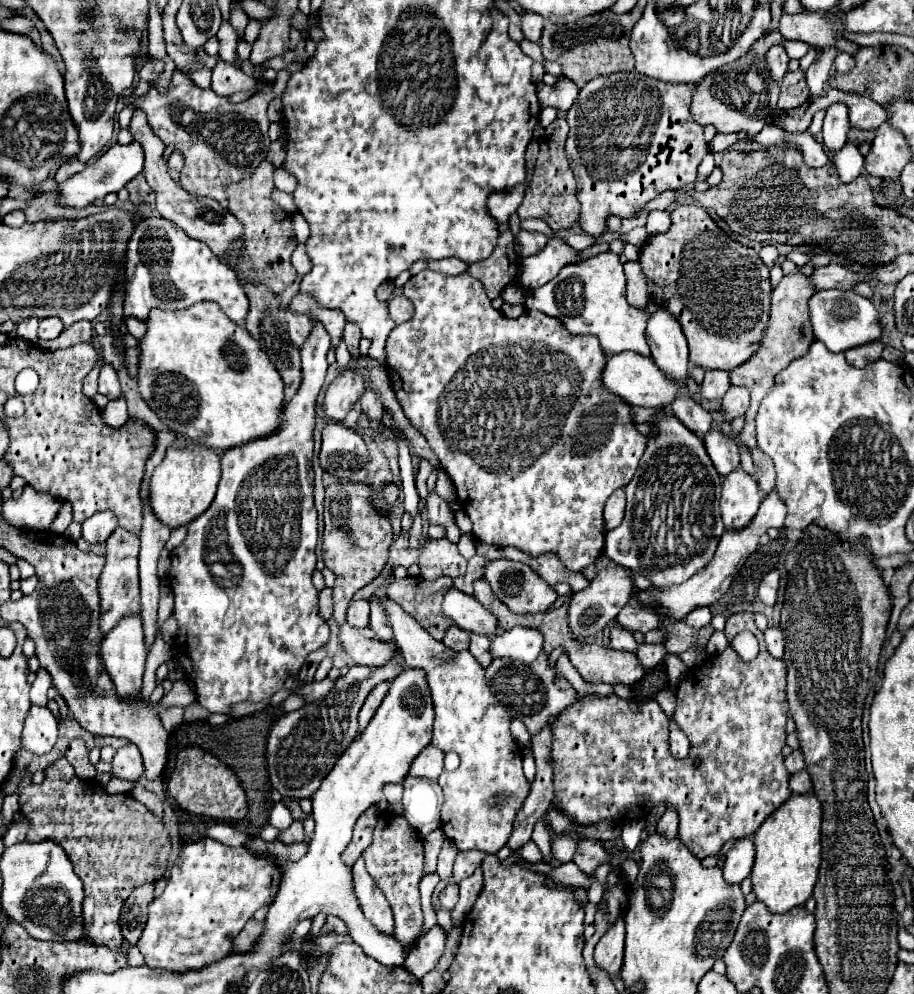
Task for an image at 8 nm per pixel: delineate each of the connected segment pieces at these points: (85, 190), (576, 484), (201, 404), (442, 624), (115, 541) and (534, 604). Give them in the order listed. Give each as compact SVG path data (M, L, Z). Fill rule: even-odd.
M132 142L128 146L114 144L102 156L98 156L98 160L88 162L82 172L78 172L78 174L74 174L68 180L58 184L58 192L56 192L58 204L82 210L82 208L90 206L94 200L98 200L98 198L102 200L106 194L118 192L120 188L124 188L134 176L138 176L142 172L142 164L144 164L144 152L142 152L138 142Z
M422 270L416 276L410 276L410 280L404 284L404 296L408 296L412 300L416 312L414 312L412 320L398 324L388 336L386 356L388 356L390 382L392 382L392 388L396 392L396 398L400 402L406 418L428 440L430 448L440 458L442 468L452 478L456 492L458 492L458 502L460 502L462 510L472 520L472 526L474 526L472 536L486 544L514 546L530 556L540 556L540 554L552 552L564 562L564 566L568 570L582 572L588 564L596 562L602 556L604 534L606 534L604 518L602 518L604 502L608 500L608 496L614 490L624 488L632 480L638 460L642 458L642 454L646 450L646 442L648 442L646 436L642 436L636 430L636 424L634 424L632 412L630 412L630 404L624 398L620 398L618 394L610 392L602 384L602 370L606 366L606 354L600 348L600 342L596 340L596 336L572 336L562 324L558 324L556 318L550 318L538 310L524 310L524 314L516 320L506 318L502 312L492 308L482 282L476 280L474 276L470 276L468 272L458 274L458 276L448 276L442 272L434 272L434 270ZM482 360L500 360L500 362L492 364L492 366L484 366ZM494 432L506 436L506 444L500 450L496 450L498 446L494 444ZM496 460L500 462L500 470L492 468L496 464Z
M194 304L180 312L154 308L146 326L148 332L140 340L142 364L138 372L138 388L146 404L172 432L184 434L192 442L204 444L216 452L224 452L258 438L266 438L282 426L282 410L286 408L286 402L278 370L248 330L228 320L216 304Z
M408 576L404 580L394 580L386 594L390 600L400 604L408 616L412 616L424 630L428 630L434 640L442 640L444 632L452 626L442 614L442 598L452 588L452 578L438 578L434 582L422 576Z
M116 528L112 536L106 540L106 566L100 576L100 604L102 604L102 618L100 618L100 630L106 636L112 626L118 624L118 620L126 614L138 614L140 608L140 590L138 590L138 546L140 538L138 534Z
M492 560L484 566L484 578L490 580L492 592L500 602L504 602L516 614L532 614L532 612L546 612L558 598L554 588L546 584L530 566L512 560Z

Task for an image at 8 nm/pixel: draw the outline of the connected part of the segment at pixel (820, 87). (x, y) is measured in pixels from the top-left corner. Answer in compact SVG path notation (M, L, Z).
M836 46L822 50L822 56L806 70L806 80L808 80L812 96L824 96L826 94L826 80L832 72L832 64L834 64L836 54L838 54Z

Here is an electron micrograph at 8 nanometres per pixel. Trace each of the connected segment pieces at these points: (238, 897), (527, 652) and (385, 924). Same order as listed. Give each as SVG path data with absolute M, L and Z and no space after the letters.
M204 838L182 848L180 862L170 868L168 886L148 908L148 922L138 940L138 948L150 968L162 968L168 972L202 970L232 954L232 942L252 918L252 914L266 904L272 904L280 886L280 868L272 858L254 856L244 846L232 848L218 840Z
M510 628L492 638L494 658L512 658L530 664L542 652L544 636L536 628Z
M358 858L356 864L352 866L352 874L354 874L354 890L356 890L356 896L362 904L364 916L370 916L370 920L382 932L392 932L390 904L388 904L388 900L384 900L384 894L380 892L380 888L372 880L372 876L368 874L362 858Z

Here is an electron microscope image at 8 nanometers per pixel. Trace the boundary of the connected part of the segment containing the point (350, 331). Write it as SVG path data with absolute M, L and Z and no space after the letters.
M346 322L346 326L344 326L344 342L348 346L348 352L352 354L352 360L360 358L360 352L358 352L360 338L362 338L360 336L360 328L354 322Z

